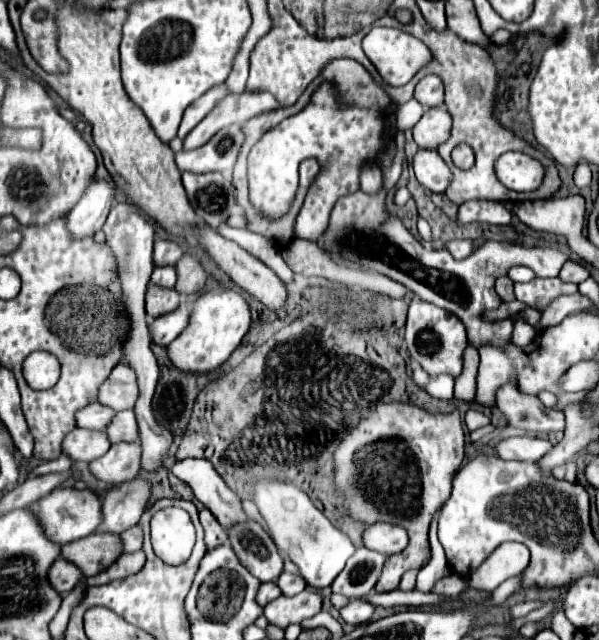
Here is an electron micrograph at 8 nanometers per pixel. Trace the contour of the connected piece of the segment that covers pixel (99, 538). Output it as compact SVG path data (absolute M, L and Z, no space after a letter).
M94 532L60 548L60 556L76 564L86 578L106 570L120 556L120 538L116 534Z

